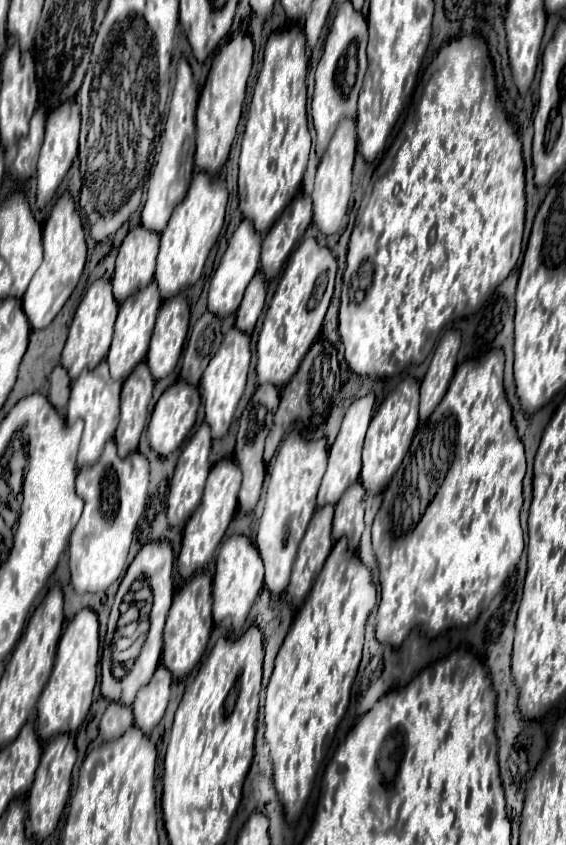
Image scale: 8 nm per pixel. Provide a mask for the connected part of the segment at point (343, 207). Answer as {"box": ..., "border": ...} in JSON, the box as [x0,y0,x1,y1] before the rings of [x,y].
{"box":[311,118,357,234],"border":[[[343,118],[337,124],[337,130],[327,146],[327,152],[321,156],[317,174],[315,174],[315,188],[311,194],[313,200],[313,224],[325,234],[335,234],[341,228],[341,222],[349,208],[351,198],[351,168],[357,152],[357,134],[355,134],[355,120]]]}

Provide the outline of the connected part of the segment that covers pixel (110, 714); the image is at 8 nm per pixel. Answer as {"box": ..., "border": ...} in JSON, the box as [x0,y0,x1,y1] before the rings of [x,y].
{"box":[99,702,133,740],"border":[[[109,702],[99,724],[99,734],[103,740],[113,740],[113,738],[119,738],[131,726],[133,726],[131,708],[121,702]]]}

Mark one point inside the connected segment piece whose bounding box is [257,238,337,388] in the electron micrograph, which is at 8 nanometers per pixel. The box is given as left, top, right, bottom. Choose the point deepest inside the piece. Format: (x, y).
(289, 328)

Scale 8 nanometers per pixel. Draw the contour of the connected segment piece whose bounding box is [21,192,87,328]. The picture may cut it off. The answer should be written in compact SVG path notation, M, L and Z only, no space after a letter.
M63 192L61 198L51 208L49 218L43 226L43 264L35 272L27 292L23 294L23 312L31 324L31 328L45 328L51 324L51 320L57 316L57 312L63 308L67 298L71 296L73 288L79 282L79 276L85 266L87 246L85 246L85 232L81 218L75 210L73 196L69 192Z

